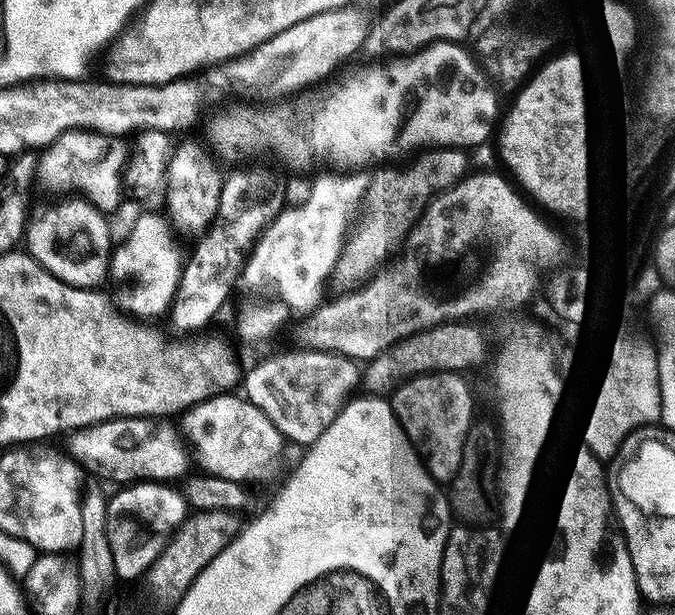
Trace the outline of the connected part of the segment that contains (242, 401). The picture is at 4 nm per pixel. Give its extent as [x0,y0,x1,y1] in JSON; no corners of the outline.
[179,394,286,482]

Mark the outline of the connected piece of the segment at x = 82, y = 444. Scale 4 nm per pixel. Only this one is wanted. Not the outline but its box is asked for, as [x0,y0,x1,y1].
[67,416,190,486]

